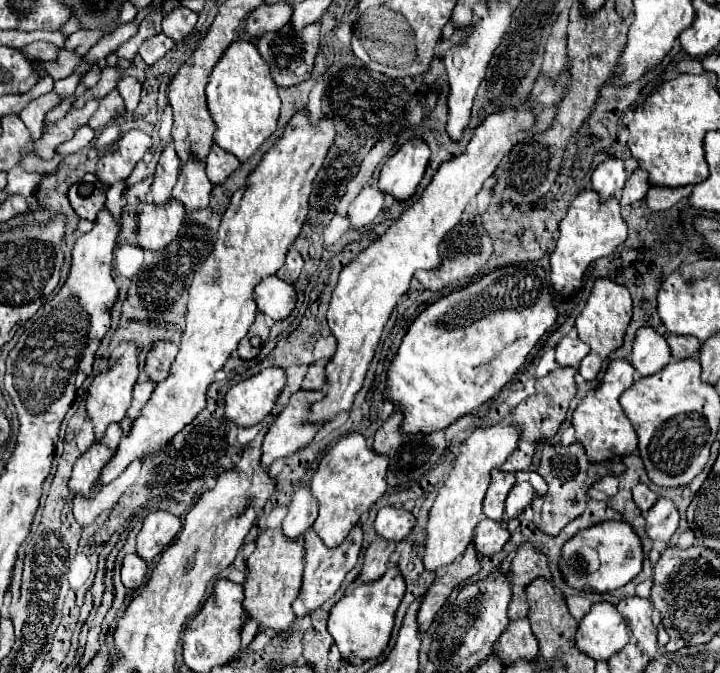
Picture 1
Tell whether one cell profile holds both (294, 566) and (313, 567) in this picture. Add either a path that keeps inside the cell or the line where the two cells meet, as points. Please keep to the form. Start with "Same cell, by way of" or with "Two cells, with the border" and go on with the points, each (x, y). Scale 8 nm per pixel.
Two cells, with the border (295, 620), (295, 613), (292, 611), (291, 606), (299, 595), (301, 580), (303, 580), (305, 557), (303, 536)

